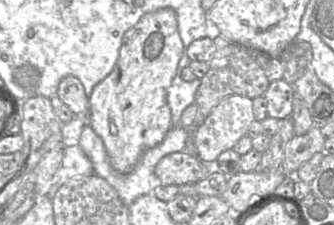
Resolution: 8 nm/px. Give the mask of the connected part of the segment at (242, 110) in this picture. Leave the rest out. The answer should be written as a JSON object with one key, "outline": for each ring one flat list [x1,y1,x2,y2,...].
{"outline":[[232,95,226,97,211,111,210,115,194,132,194,153,203,162,215,165,218,156,226,150,233,149,236,143,247,135,249,126,255,120,253,99]]}

